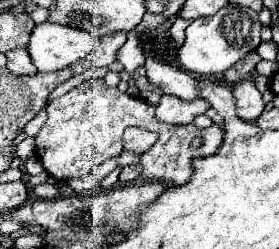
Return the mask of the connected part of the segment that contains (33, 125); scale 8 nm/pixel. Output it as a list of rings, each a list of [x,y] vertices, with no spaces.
[[[41,108],[41,112],[39,112],[33,120],[29,120],[29,122],[25,124],[23,132],[25,132],[29,138],[33,138],[33,136],[41,130],[41,126],[45,124],[45,120],[47,120],[47,114],[45,114],[45,108]]]

